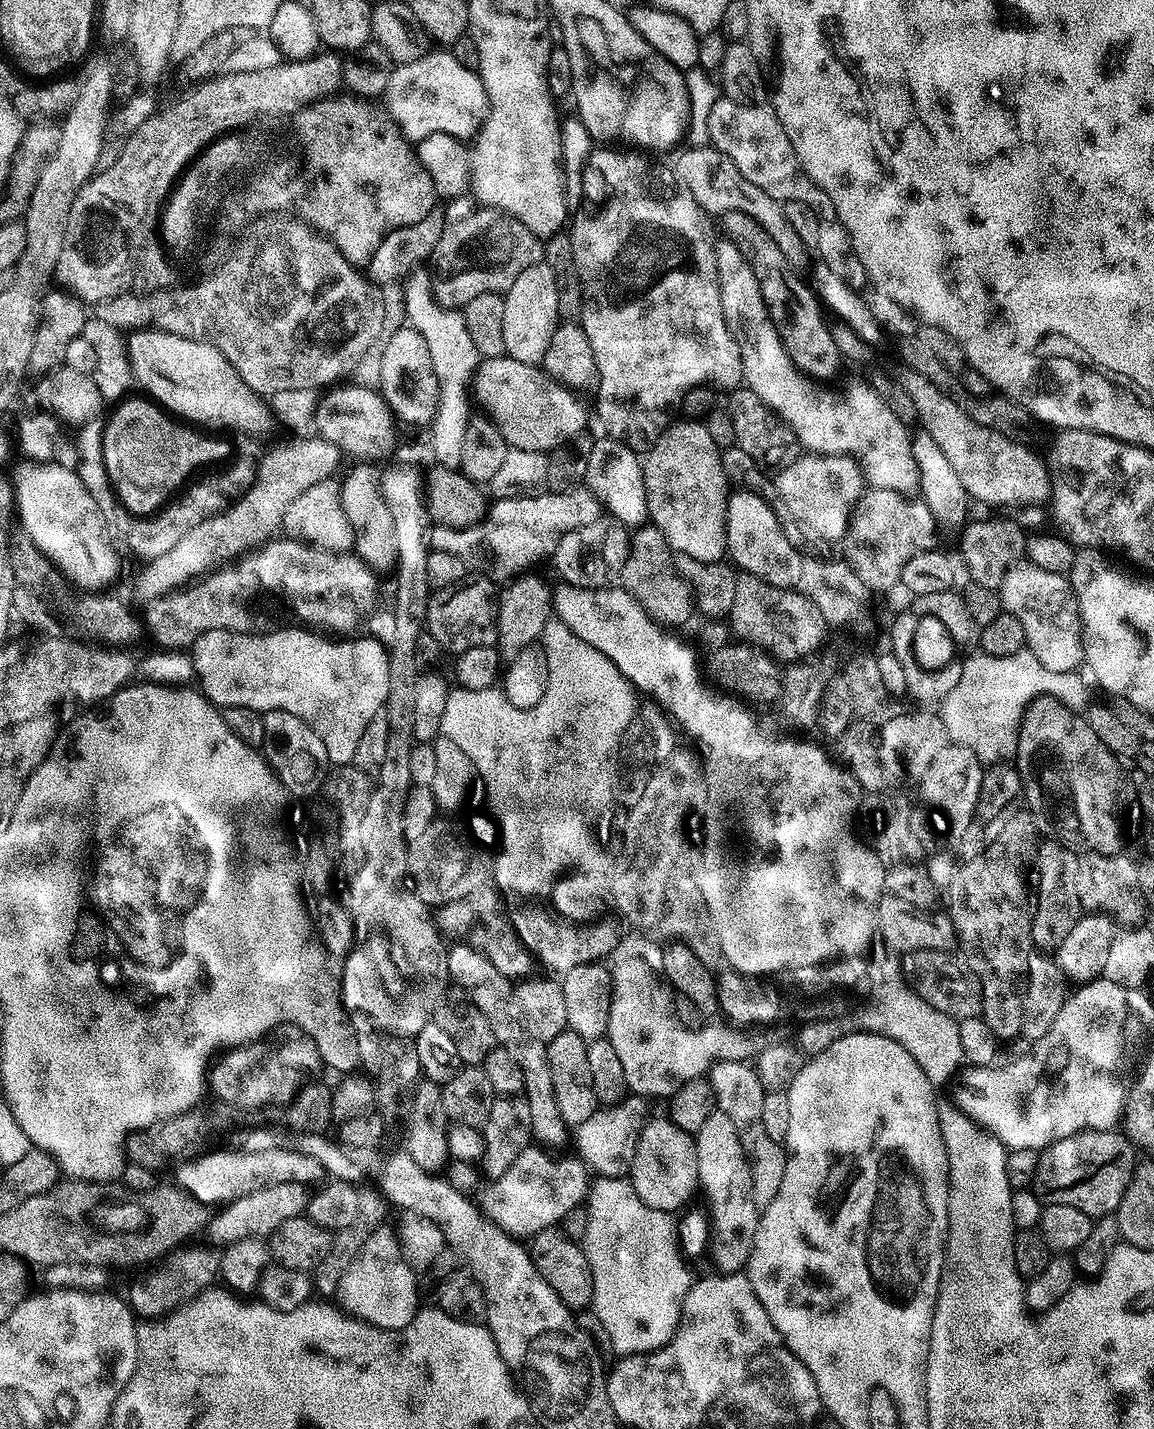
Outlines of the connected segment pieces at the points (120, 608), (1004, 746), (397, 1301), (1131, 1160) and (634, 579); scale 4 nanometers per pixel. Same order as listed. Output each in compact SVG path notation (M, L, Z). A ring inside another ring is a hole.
M31 543L15 545L12 554L12 569L14 570L14 598L12 599L12 611L24 624L37 628L45 637L63 636L69 640L84 640L85 638L99 638L105 643L123 643L130 637L138 620L128 613L128 608L116 596L98 596L102 594L88 594L92 596L76 596L77 589L66 579L64 572L60 570L47 556L33 549Z
M1022 647L1016 654L1006 657L969 656L972 657L962 663L962 678L958 678L958 686L946 694L943 704L939 705L938 715L944 720L949 741L974 750L985 766L1015 757L1020 718L1029 702L1037 696L1052 696L1078 713L1083 713L1090 703L1089 681L1084 681L1079 671L1049 670L1038 662L1031 647Z
M381 1222L362 1242L362 1250L346 1267L338 1282L335 1299L339 1307L349 1316L364 1320L375 1328L404 1328L416 1316L422 1301L416 1293L417 1273L413 1272L406 1258L402 1258L400 1237L397 1229L387 1222Z
M1120 1130L1107 1132L1079 1132L1070 1138L1062 1138L1040 1152L1040 1161L1034 1181L1034 1191L1042 1205L1061 1204L1074 1206L1074 1210L1082 1210L1082 1214L1099 1218L1111 1216L1122 1202L1122 1194L1126 1194L1126 1186L1130 1186L1130 1178L1138 1163L1137 1149L1127 1135Z
M644 522L637 532L631 533L626 562L620 571L618 584L640 603L642 610L650 614L653 622L669 630L676 630L679 624L684 624L691 618L692 612L694 616L697 611L692 585L686 582L686 578L682 578L676 568L674 553L662 530L658 530L650 522Z

